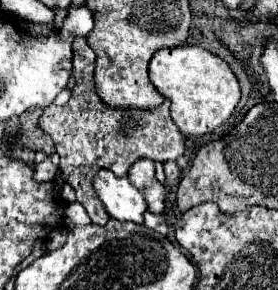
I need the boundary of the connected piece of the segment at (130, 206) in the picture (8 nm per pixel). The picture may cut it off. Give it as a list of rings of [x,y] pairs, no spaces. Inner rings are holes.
[[[98,170],[94,176],[94,190],[114,220],[134,224],[144,222],[144,212],[148,210],[146,200],[128,178],[118,178],[110,170]]]

